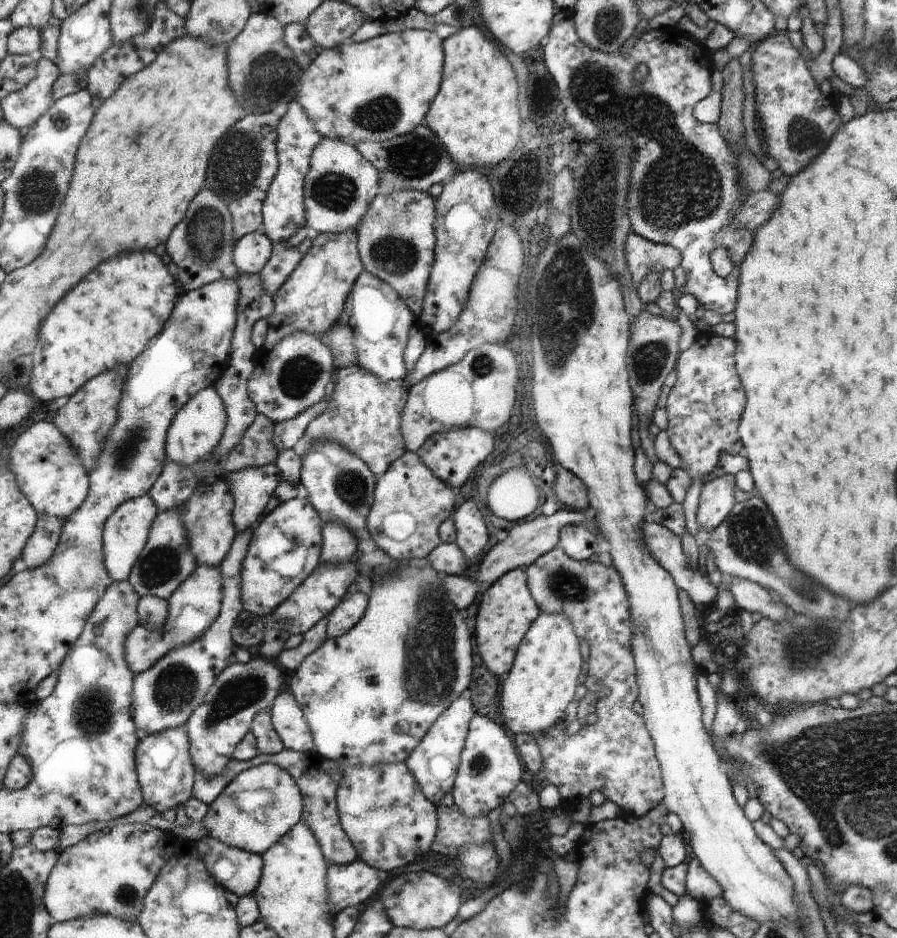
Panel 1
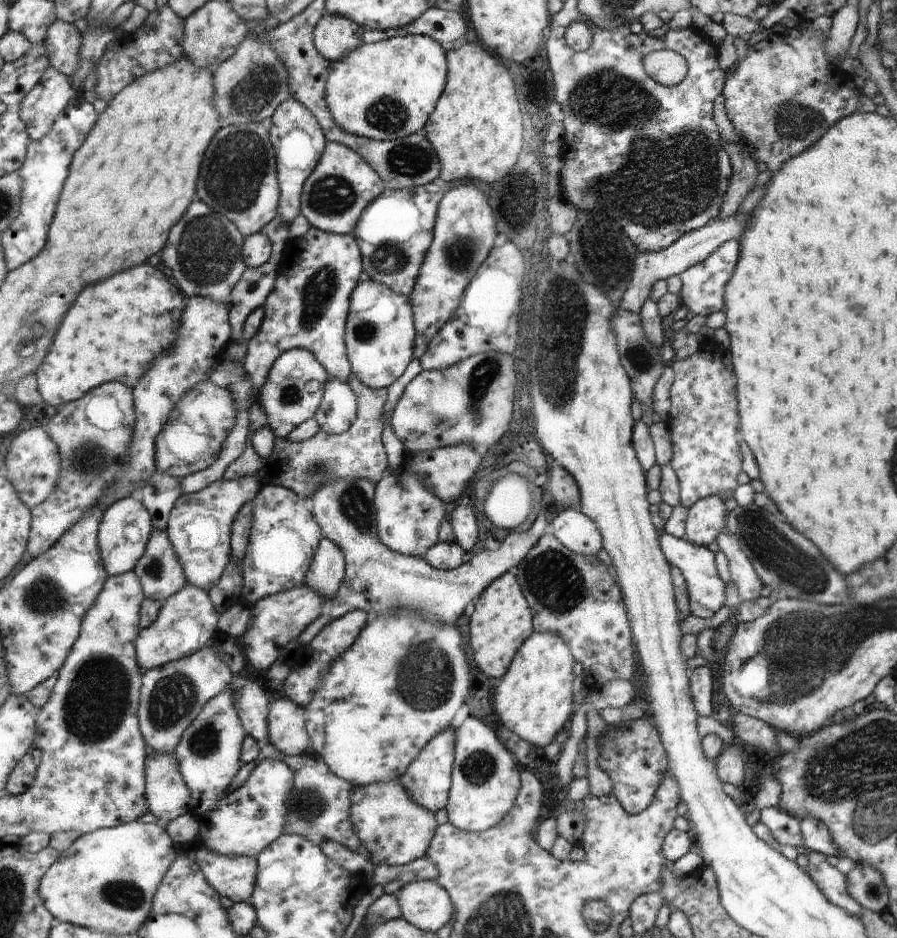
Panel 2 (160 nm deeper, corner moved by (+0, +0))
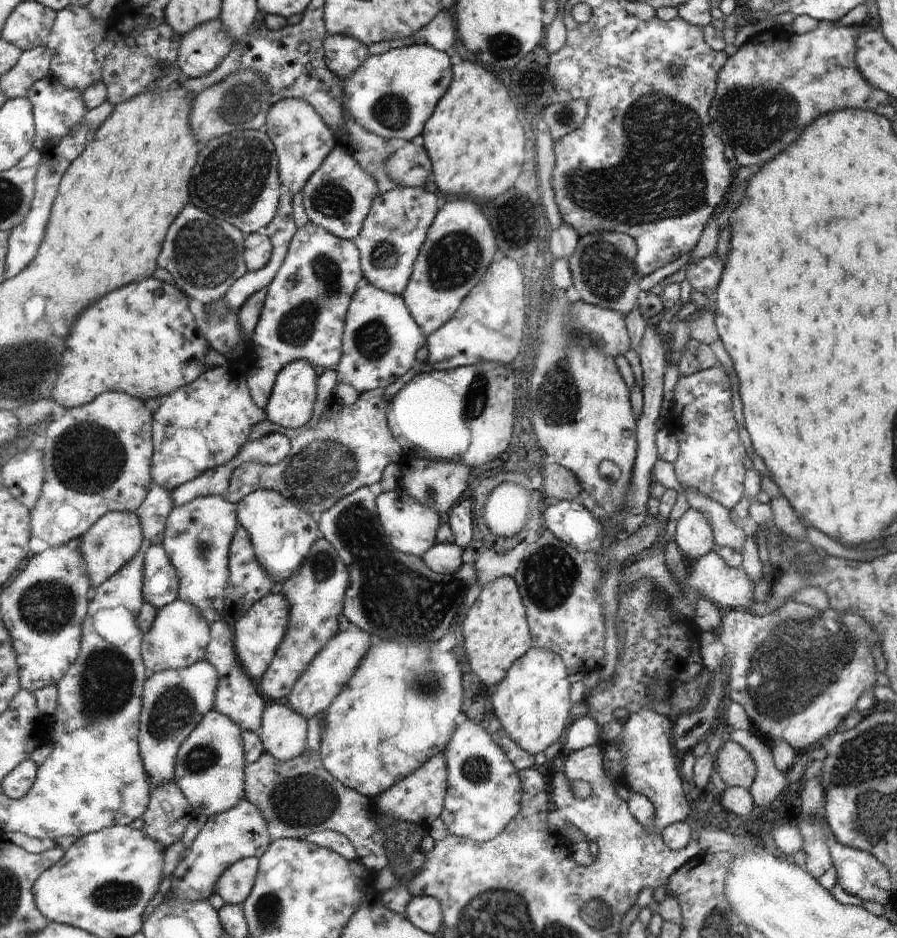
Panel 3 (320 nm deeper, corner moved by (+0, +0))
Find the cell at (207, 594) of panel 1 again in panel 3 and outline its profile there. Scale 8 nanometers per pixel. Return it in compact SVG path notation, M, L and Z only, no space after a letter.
M180 598L167 608L162 608L157 617L157 623L146 634L143 645L143 660L149 670L149 677L156 672L169 669L189 668L198 662L207 660L209 656L212 628L204 614L192 602Z

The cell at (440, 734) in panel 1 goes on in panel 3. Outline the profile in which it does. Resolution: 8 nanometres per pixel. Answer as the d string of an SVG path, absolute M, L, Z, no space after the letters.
M443 751L422 764L422 767L418 768L413 775L406 776L401 783L397 783L382 796L378 796L373 800L373 805L384 816L392 816L399 822L410 822L428 829L444 811L445 798L449 792L448 776L448 758Z

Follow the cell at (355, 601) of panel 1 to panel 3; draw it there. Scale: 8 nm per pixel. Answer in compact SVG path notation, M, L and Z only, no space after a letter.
M352 627L346 631L339 631L338 635L321 649L321 653L309 664L294 684L288 695L289 708L304 718L321 716L326 708L329 708L330 704L341 695L344 690L342 686L350 680L350 676L354 675L354 670L358 668L358 664L361 664L372 642L373 639L369 633L360 628Z

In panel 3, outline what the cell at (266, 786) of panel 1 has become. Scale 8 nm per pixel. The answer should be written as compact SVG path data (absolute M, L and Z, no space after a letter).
M245 800L229 812L208 818L203 831L197 836L187 858L178 866L168 897L175 896L182 902L209 900L216 893L218 880L226 875L234 864L249 857L260 859L272 843L269 824L261 809L252 801Z

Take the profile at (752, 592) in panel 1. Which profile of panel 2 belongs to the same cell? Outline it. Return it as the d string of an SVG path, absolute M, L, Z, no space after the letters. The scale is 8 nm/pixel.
M724 526L724 531L717 536L716 544L718 544L719 550L726 555L731 572L730 581L736 583L741 602L759 598L763 586L756 574L756 567L748 560L735 536L729 533L728 527Z

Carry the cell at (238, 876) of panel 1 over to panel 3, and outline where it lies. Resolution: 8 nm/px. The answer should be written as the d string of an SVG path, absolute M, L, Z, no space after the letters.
M255 857L234 864L234 867L218 880L216 894L220 895L226 904L244 905L255 884L258 866L259 860Z

